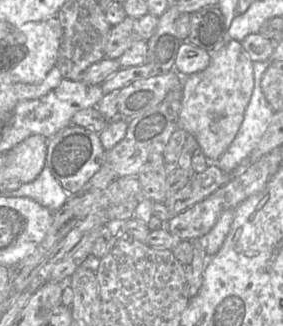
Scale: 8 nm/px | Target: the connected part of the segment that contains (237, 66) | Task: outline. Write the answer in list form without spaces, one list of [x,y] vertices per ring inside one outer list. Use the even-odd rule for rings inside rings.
[[[231,39],[222,48],[210,52],[210,56],[210,65],[205,70],[189,76],[183,76],[178,126],[196,139],[207,159],[216,161],[228,149],[242,124],[244,112],[252,96],[255,81],[253,61],[248,57],[240,41]]]

